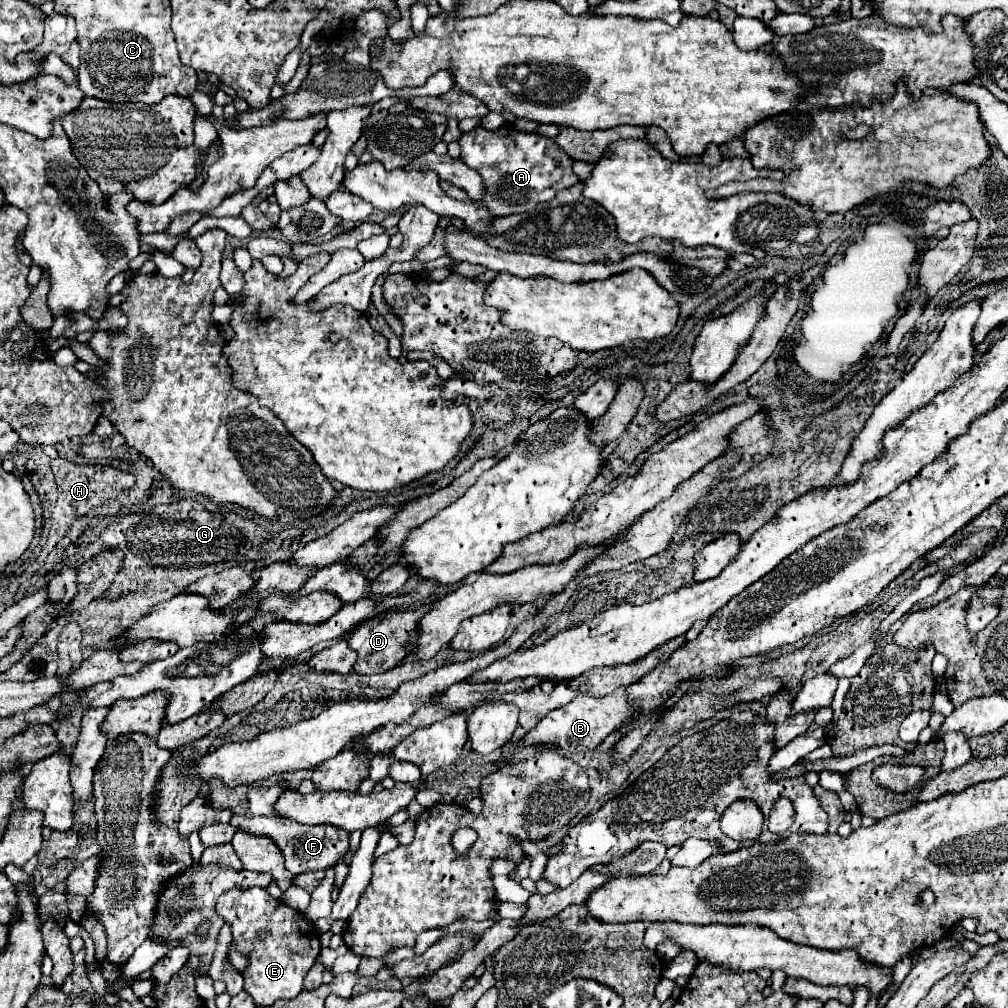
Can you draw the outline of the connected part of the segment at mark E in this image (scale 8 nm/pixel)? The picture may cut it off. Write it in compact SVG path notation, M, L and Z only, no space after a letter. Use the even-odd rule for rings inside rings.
M232 889L222 893L216 911L232 923L234 943L242 955L250 955L250 965L244 971L244 991L254 999L256 1007L274 1005L278 999L294 999L302 991L304 977L316 963L320 953L318 931L306 921L300 911L286 909L266 889Z

